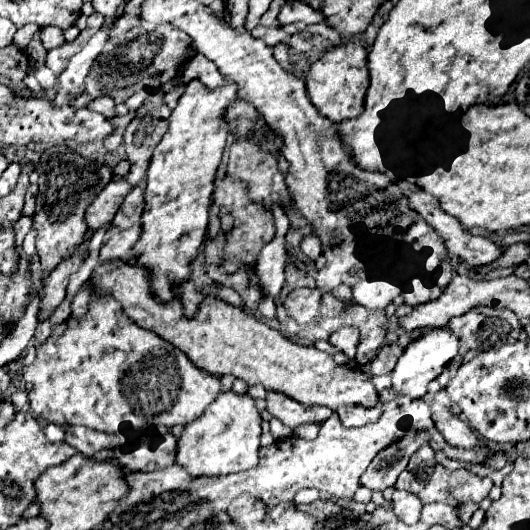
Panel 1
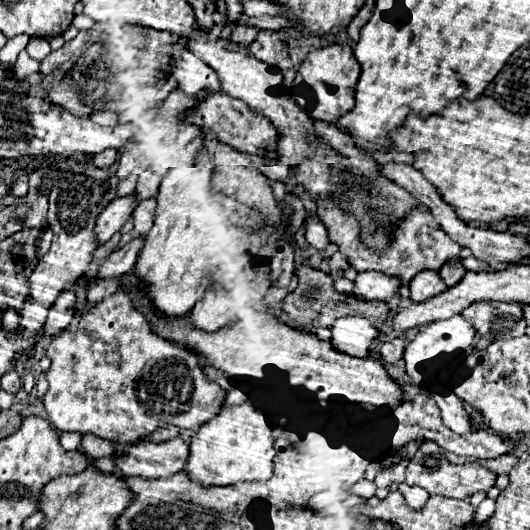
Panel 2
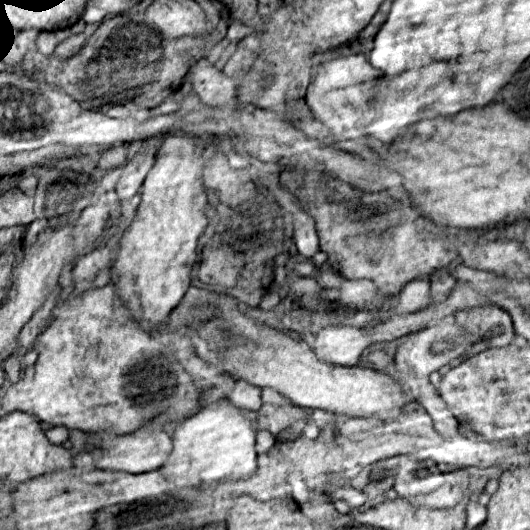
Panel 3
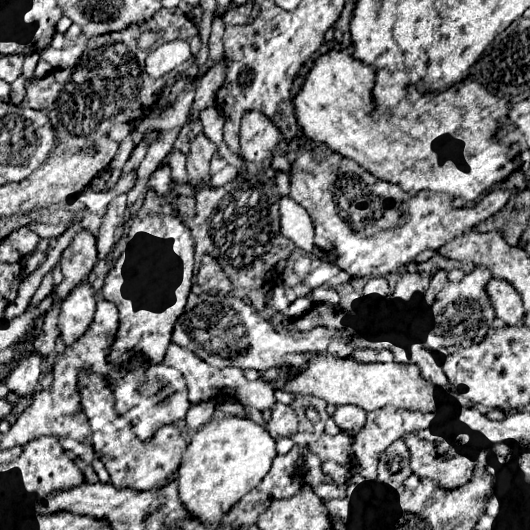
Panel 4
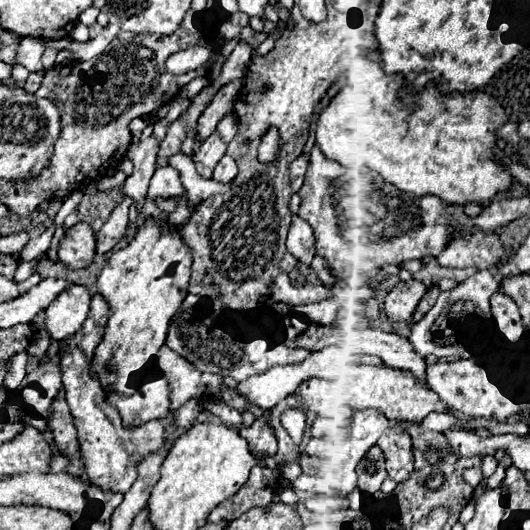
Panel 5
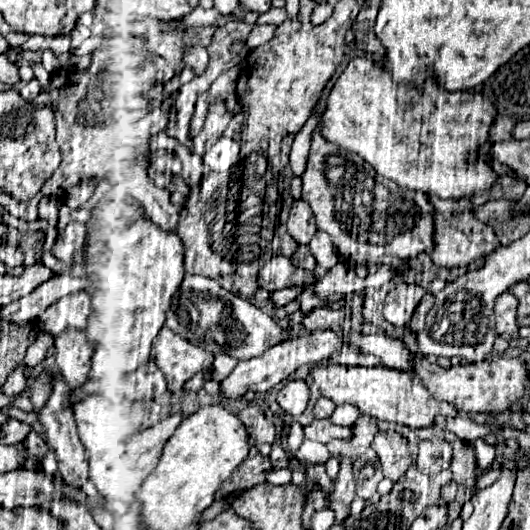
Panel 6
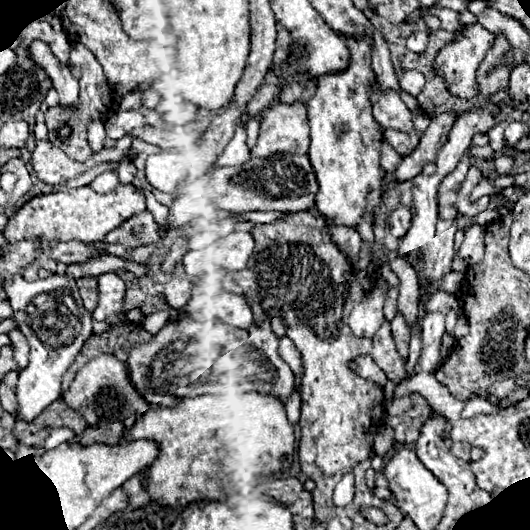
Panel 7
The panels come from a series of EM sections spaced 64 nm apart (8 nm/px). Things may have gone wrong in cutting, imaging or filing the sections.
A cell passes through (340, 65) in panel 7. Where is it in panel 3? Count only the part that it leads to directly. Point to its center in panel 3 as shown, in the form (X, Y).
(145, 451)

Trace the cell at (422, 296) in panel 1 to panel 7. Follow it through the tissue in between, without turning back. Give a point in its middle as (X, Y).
(110, 289)

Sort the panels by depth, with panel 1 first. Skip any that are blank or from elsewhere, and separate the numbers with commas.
1, 2, 3, 4, 5, 6, 7

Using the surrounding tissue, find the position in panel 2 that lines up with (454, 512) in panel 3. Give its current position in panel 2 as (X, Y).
(463, 504)

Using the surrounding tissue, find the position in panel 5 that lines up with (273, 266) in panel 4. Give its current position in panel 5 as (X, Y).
(272, 277)

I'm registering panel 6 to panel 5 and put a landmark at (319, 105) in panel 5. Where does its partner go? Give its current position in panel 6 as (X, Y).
(319, 86)

